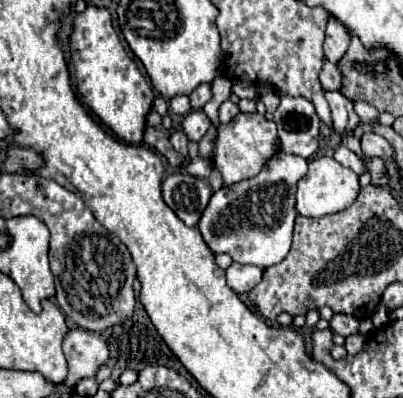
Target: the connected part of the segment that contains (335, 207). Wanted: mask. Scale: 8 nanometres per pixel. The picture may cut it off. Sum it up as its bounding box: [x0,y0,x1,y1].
[295,157,359,217]

